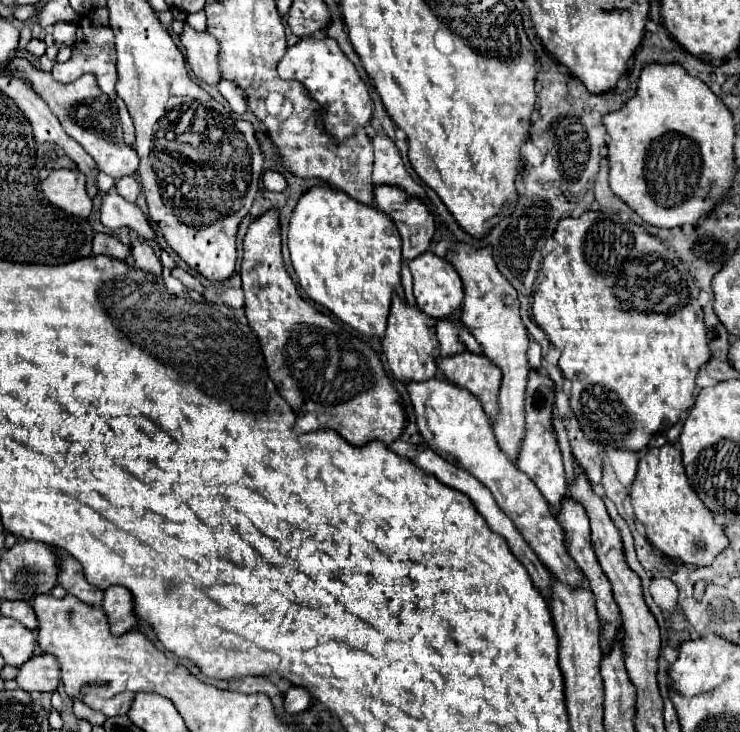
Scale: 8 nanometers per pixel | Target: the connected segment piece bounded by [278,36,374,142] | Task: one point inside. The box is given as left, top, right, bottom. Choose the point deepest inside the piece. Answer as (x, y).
(317, 61)

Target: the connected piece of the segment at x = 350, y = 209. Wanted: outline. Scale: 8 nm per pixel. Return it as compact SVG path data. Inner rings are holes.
M314 186L298 200L292 212L288 248L298 282L310 300L328 308L336 318L340 318L344 324L352 326L360 334L382 338L388 324L392 296L398 294L400 298L404 298L404 288L400 280L402 238L394 220L388 214L382 214L378 208L354 200L342 190Z

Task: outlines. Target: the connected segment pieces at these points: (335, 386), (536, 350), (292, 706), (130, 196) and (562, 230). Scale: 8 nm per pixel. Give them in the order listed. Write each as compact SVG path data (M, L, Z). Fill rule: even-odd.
M276 208L268 210L260 218L256 218L256 222L250 224L244 238L240 276L242 276L244 312L248 324L258 336L272 382L278 386L278 392L292 406L296 414L296 430L298 432L336 430L348 444L354 446L364 446L370 440L392 444L402 434L402 426L404 426L404 410L400 404L400 396L392 388L390 378L386 376L376 352L368 344L364 344L352 328L342 324L338 326L326 314L318 312L312 304L304 302L302 296L298 294L290 274L284 268L280 212Z
M530 338L530 346L528 346L528 360L530 360L530 364L532 366L536 366L536 368L540 368L542 364L540 364L540 360L542 360L542 352L540 352L540 346L538 346L538 342L534 340L534 338Z
M292 686L286 694L284 694L284 710L288 714L300 714L304 710L308 710L310 706L310 694L304 688L296 688Z
M124 176L124 178L116 180L116 190L118 190L118 194L120 194L124 200L136 202L140 186L138 186L138 182L136 182L134 176Z
M586 210L578 218L572 218L572 216L562 218L558 222L556 232L554 232L552 238L554 238L554 250L544 258L542 268L536 276L534 292L532 292L532 294L536 294L536 296L532 296L534 322L548 334L554 348L560 350L558 366L560 366L562 374L572 382L570 406L572 406L584 434L594 442L606 444L608 448L640 450L650 442L650 438L658 430L670 428L680 418L680 414L694 404L692 392L696 388L694 380L696 380L698 368L702 364L706 364L708 358L710 358L704 318L702 318L702 310L700 310L700 304L698 304L698 286L694 284L692 276L688 274L688 270L684 266L682 268L674 266L672 252L664 244L660 244L652 234L648 234L642 226L638 226L634 222L624 222L624 224L616 222L616 216L608 214L604 210Z

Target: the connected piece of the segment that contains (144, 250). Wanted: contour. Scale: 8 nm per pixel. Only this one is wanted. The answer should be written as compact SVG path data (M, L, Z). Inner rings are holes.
M134 240L132 242L132 256L136 260L136 268L140 268L144 272L150 272L150 274L162 274L160 258L154 254L154 250L150 248L148 242Z

